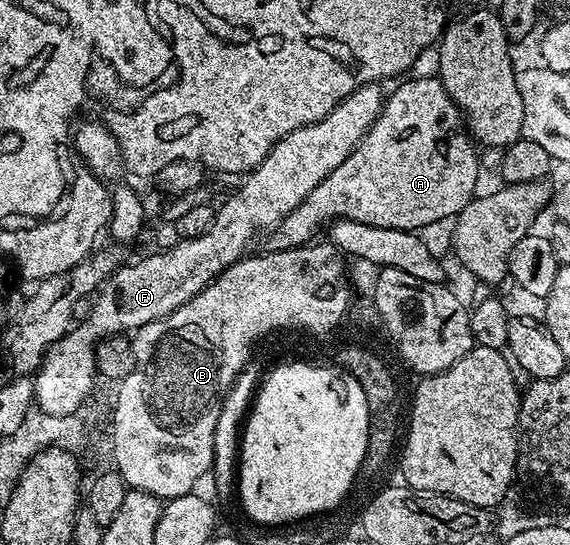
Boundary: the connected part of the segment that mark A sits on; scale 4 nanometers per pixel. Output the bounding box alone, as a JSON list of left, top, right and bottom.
[269,76,480,248]

